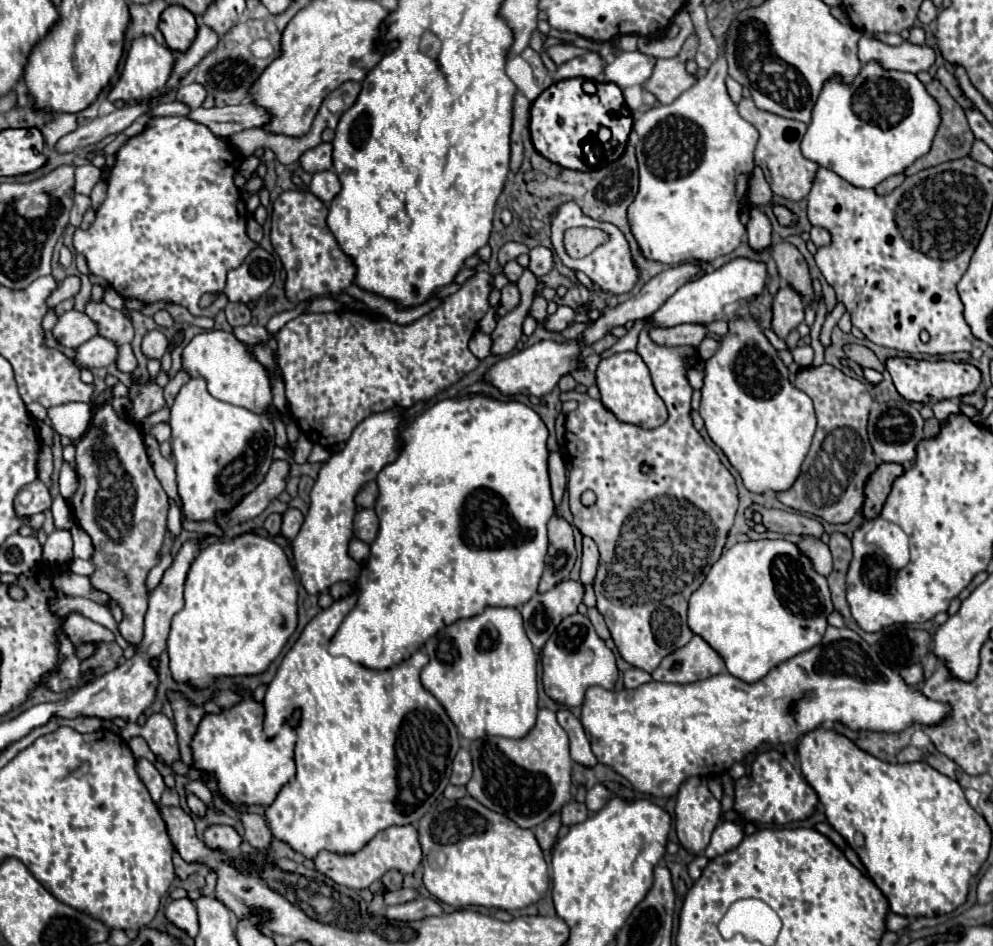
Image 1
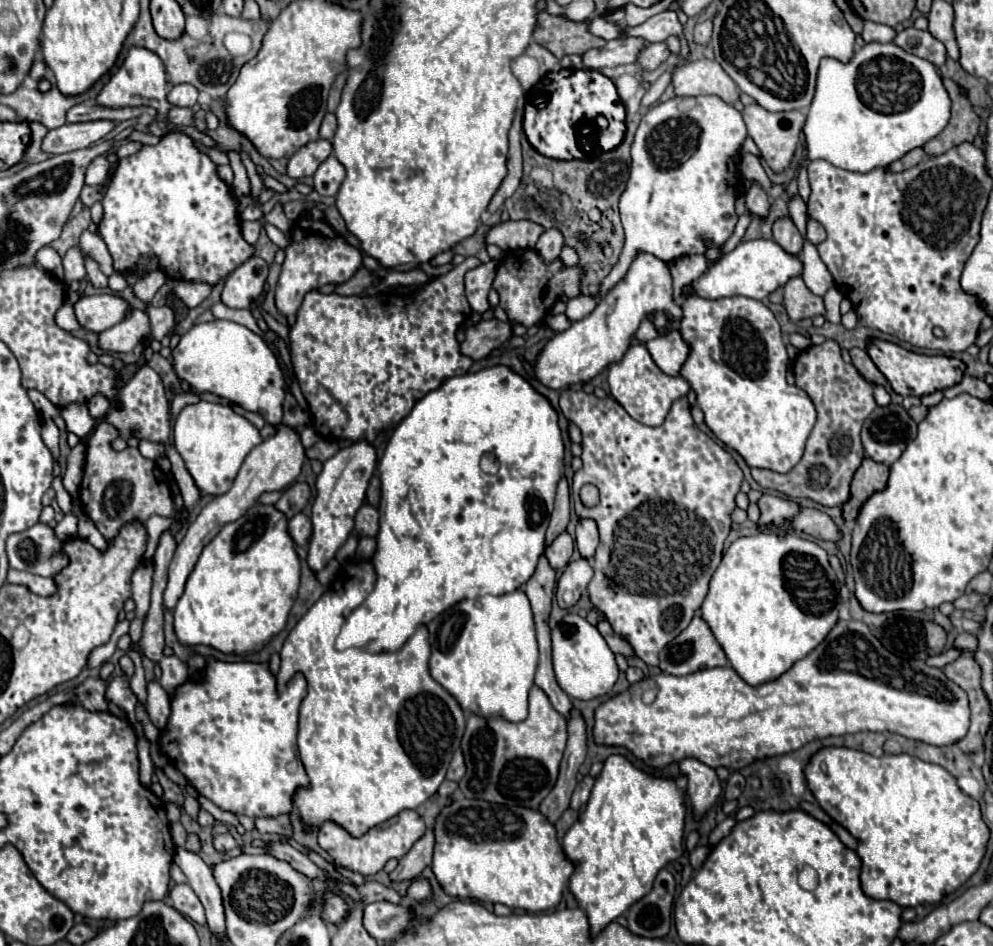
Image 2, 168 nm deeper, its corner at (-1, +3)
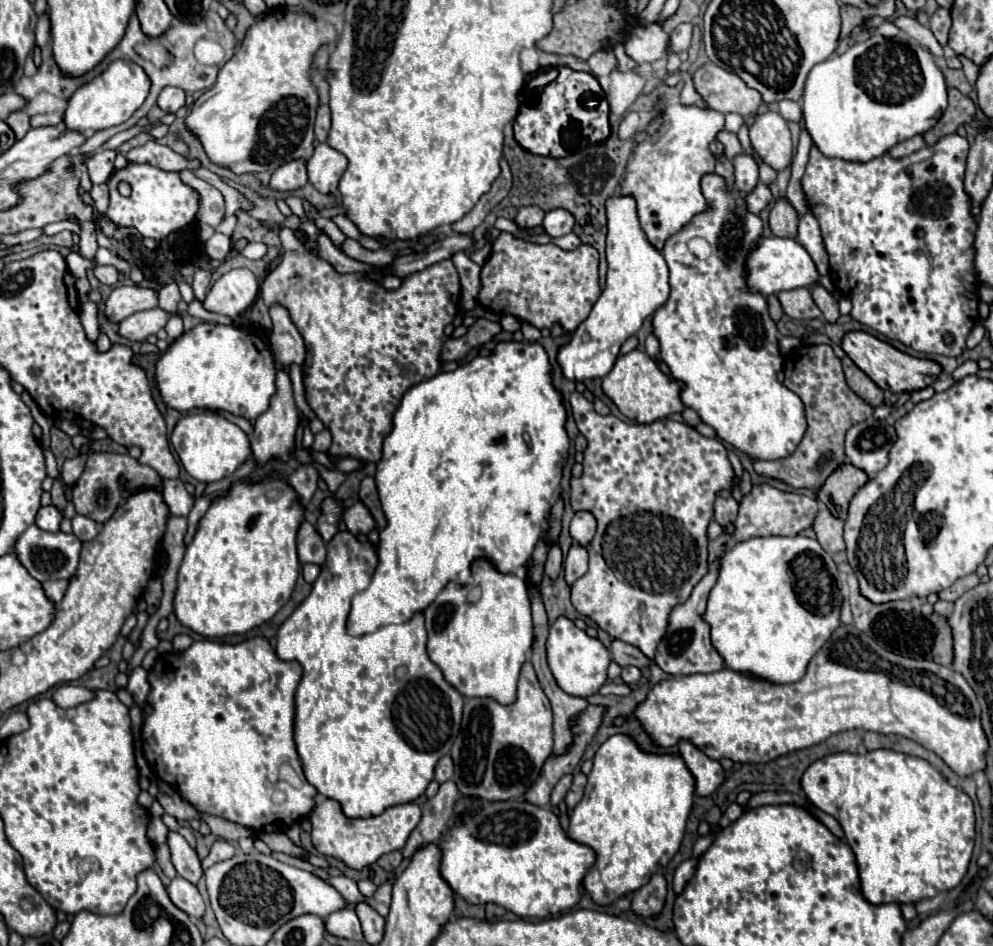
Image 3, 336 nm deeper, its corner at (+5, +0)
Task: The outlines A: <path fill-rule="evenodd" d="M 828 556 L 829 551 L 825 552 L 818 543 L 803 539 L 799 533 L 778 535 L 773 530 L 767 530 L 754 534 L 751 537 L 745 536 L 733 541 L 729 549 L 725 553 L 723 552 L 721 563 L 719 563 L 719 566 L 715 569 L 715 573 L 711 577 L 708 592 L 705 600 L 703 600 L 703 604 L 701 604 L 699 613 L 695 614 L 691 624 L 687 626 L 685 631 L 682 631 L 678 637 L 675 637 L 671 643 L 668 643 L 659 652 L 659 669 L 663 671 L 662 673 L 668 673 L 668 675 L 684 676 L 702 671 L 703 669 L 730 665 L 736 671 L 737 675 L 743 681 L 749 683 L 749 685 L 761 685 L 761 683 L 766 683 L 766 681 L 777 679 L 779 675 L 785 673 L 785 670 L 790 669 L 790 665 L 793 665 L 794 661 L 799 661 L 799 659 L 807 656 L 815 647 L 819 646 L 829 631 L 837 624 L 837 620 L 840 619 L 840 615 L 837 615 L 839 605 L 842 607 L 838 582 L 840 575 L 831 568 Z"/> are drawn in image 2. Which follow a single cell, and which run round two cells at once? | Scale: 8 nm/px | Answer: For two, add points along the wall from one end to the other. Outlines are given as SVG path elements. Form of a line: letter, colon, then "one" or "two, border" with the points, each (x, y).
A: two, border (699, 613), (699, 616), (708, 626), (729, 664)

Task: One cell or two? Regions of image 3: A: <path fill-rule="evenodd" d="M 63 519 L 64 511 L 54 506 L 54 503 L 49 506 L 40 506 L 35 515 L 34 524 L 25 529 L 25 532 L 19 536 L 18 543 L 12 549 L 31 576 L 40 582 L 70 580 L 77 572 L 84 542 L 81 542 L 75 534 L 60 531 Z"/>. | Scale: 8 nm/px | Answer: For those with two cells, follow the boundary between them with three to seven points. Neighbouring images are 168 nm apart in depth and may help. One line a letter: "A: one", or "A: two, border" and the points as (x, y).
A: two, border (34, 522), (37, 527), (45, 531), (60, 531)

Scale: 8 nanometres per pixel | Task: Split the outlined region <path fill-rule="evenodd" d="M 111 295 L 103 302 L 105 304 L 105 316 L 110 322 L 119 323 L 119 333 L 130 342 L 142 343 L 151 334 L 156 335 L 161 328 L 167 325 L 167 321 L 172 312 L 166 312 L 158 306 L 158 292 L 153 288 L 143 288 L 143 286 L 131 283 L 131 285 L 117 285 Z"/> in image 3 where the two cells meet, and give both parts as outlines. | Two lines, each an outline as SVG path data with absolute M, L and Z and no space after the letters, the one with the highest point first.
M131 283L131 285L117 285L111 295L103 302L105 316L110 322L121 323L125 318L158 306L158 292L153 288Z
M159 306L135 312L119 323L119 333L130 342L142 343L148 336L156 335L164 328L171 316L174 316L174 313L166 312Z

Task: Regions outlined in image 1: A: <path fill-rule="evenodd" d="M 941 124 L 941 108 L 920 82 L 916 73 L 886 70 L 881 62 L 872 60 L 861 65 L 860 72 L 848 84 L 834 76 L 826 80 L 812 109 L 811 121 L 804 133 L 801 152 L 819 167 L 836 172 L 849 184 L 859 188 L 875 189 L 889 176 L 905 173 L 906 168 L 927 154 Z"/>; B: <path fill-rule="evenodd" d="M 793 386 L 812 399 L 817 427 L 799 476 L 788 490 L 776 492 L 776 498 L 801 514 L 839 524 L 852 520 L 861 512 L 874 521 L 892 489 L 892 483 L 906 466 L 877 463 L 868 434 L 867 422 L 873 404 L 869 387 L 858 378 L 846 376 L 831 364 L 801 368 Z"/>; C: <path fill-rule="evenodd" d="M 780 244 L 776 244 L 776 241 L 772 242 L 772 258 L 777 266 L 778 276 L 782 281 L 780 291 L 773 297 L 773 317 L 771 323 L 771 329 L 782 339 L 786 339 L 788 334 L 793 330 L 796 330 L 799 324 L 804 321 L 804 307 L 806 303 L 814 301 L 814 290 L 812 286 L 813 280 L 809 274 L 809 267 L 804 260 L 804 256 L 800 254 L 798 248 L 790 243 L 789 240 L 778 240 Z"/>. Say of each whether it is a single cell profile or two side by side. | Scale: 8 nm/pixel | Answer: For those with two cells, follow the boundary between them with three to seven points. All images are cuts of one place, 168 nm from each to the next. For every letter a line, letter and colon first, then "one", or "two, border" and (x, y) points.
A: one
B: two, border (877, 463), (875, 469), (863, 484), (864, 499), (861, 511)
C: two, border (782, 282), (789, 283), (800, 294), (805, 303)

